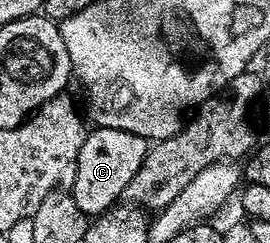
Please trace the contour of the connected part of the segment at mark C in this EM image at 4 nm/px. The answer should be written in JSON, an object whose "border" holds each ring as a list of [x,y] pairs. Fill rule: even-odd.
{"border":[[[86,139],[83,147],[79,147],[79,163],[75,171],[75,179],[71,192],[79,209],[90,219],[96,219],[118,204],[121,196],[126,196],[132,186],[139,167],[143,167],[143,159],[147,152],[144,140],[125,139],[127,141],[93,141]]]}

